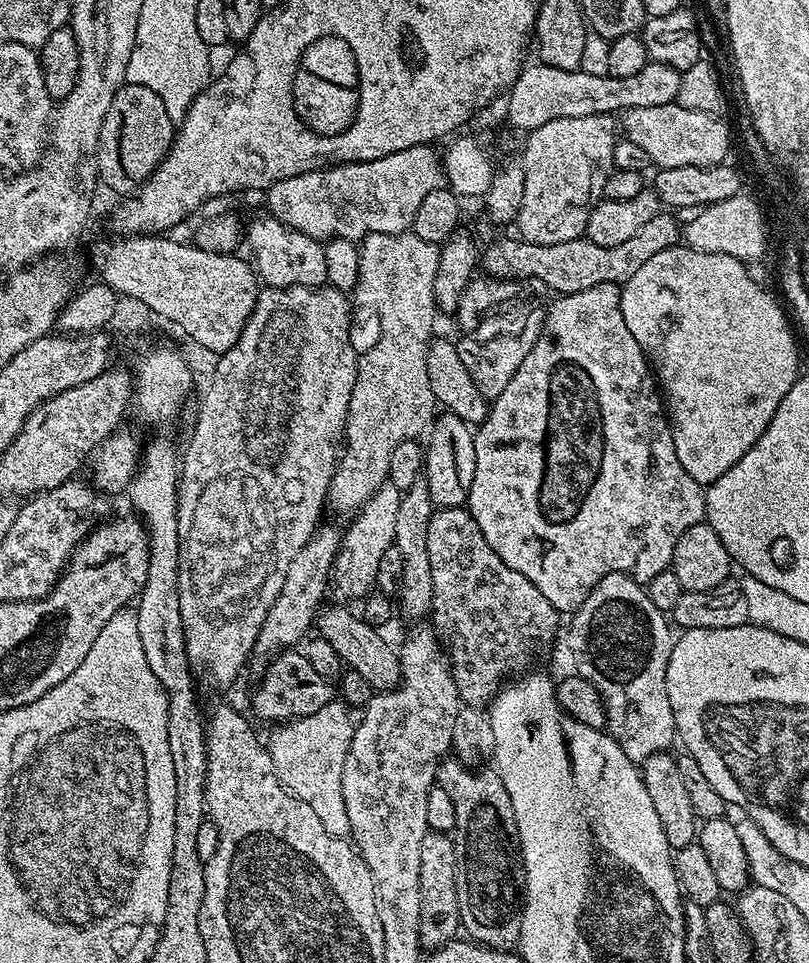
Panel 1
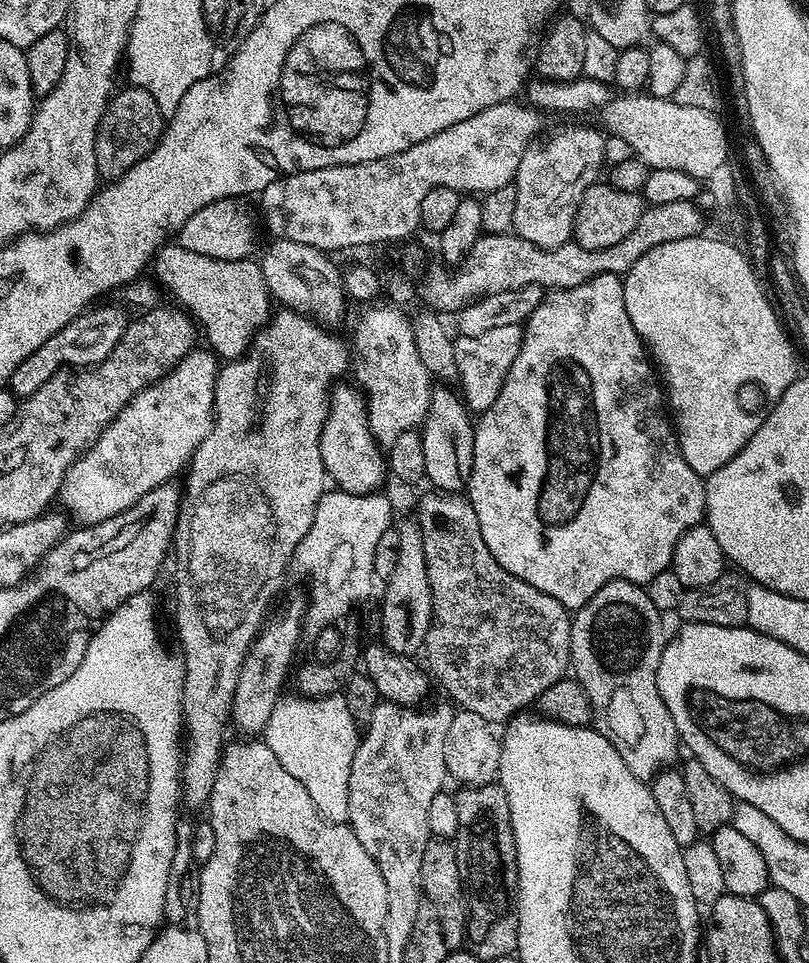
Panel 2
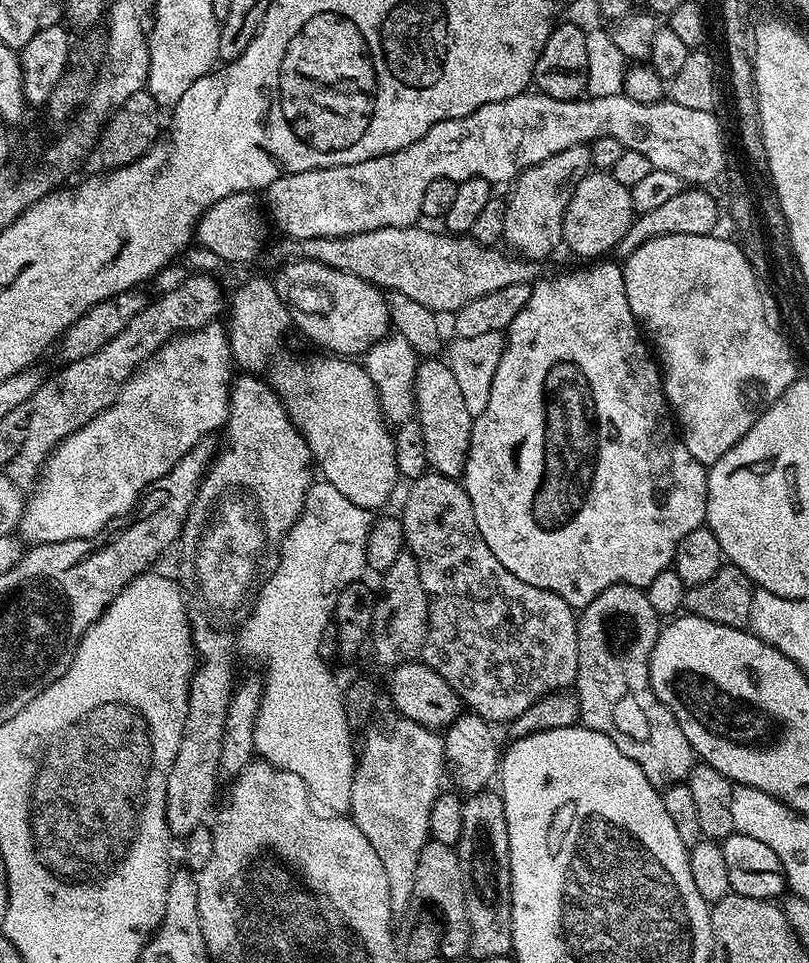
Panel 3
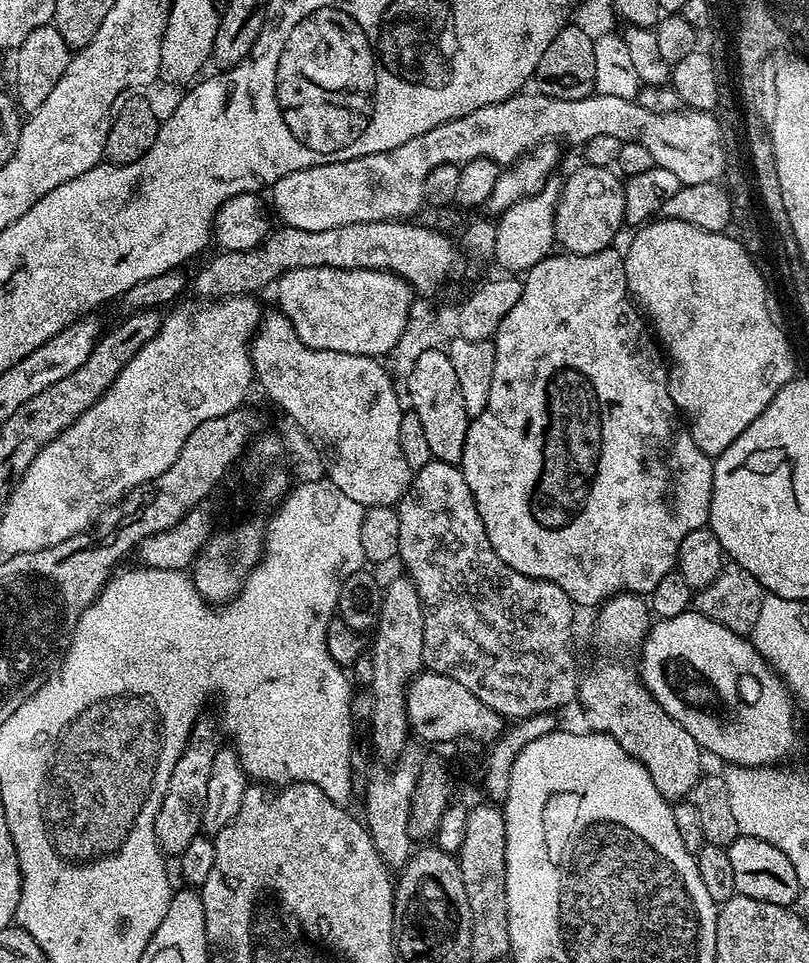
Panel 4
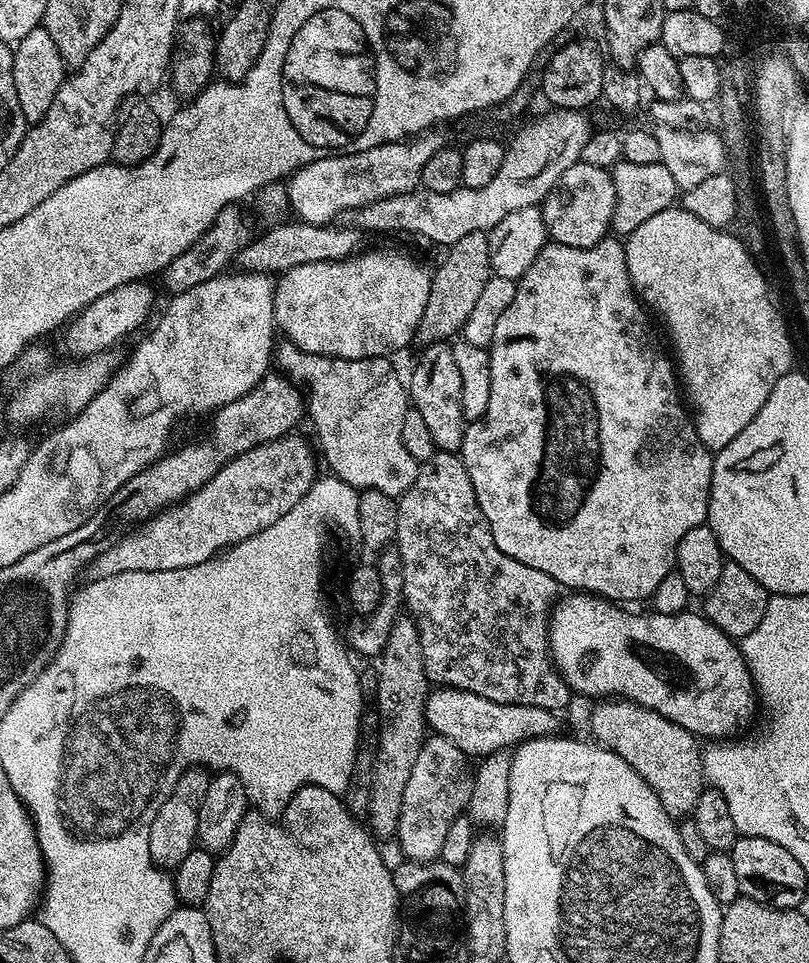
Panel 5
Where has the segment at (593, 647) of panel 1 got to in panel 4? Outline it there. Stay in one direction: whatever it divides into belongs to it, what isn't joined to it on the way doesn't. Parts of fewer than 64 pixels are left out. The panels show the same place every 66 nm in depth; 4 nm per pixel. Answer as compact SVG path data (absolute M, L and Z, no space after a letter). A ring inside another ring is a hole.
M622 592L618 596L612 596L599 605L596 616L596 636L600 639L600 644L604 648L608 648L608 652L612 656L604 656L601 660L596 660L592 664L592 669L586 671L580 678L580 691L578 693L578 705L584 711L584 720L589 729L593 733L601 732L610 738L614 738L614 742L618 742L618 746L622 746L622 750L626 750L626 754L630 754L642 766L646 766L646 774L650 774L650 782L654 782L654 786L658 786L658 794L662 794L664 799L669 802L679 802L685 798L691 797L694 786L702 775L700 769L700 756L702 757L702 749L698 742L694 742L694 738L690 738L690 734L686 734L686 730L682 730L682 726L678 726L678 722L674 722L674 718L670 718L670 714L666 714L666 710L662 710L662 706L658 706L658 702L650 694L650 690L646 690L646 686L640 681L639 671L635 667L632 668L624 660L618 657L623 654L624 648L639 649L644 643L644 636L650 627L650 604L643 595L635 592Z

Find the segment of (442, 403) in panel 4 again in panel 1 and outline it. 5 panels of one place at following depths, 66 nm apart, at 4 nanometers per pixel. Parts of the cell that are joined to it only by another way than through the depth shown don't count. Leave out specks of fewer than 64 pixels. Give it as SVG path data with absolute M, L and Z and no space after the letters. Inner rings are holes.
M451 414L435 417L426 436L424 475L430 498L436 508L463 508L468 503L470 486L474 486L474 435L473 425Z

